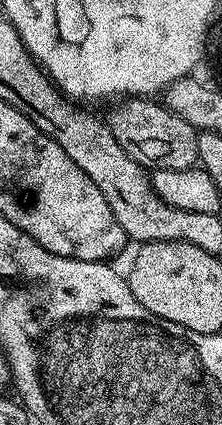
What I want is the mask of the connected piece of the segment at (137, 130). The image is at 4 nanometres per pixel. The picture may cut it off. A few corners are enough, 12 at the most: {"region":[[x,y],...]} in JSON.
{"region":[[133,96],[107,125],[150,171],[198,165],[198,131]]}

